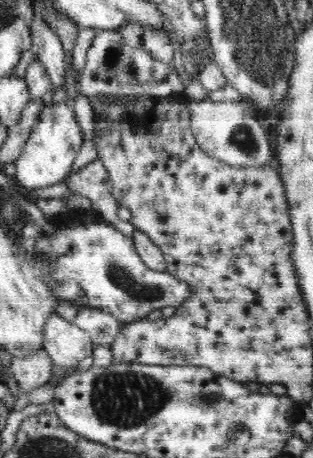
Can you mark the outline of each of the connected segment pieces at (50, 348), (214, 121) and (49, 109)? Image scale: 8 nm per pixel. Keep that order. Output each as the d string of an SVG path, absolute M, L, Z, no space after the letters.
M52 313L44 326L43 348L52 357L54 372L50 380L54 377L64 380L66 370L76 370L83 358L91 356L94 344L90 335L74 325L74 322Z
M190 102L190 128L196 144L208 155L232 166L272 166L275 160L272 140L258 120L246 116L246 108L236 102Z
M62 101L60 104L52 103L45 106L41 111L20 158L15 162L15 178L25 189L53 186L66 180L68 174L70 175L76 154L85 140L73 107L71 102Z

